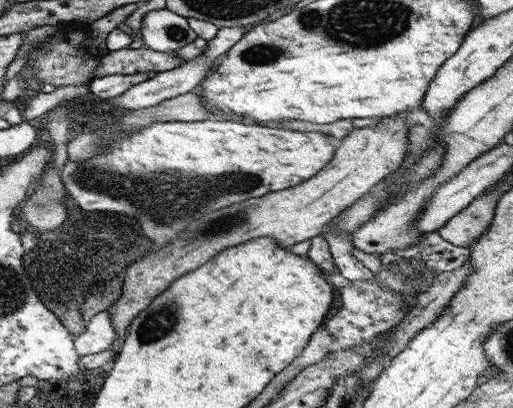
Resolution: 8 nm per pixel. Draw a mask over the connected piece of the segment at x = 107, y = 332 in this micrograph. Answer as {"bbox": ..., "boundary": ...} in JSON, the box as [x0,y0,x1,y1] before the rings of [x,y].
{"bbox":[74,308,117,356],"boundary":[[[107,308],[91,317],[86,330],[74,339],[74,348],[80,356],[99,353],[109,349],[117,336]]]}

